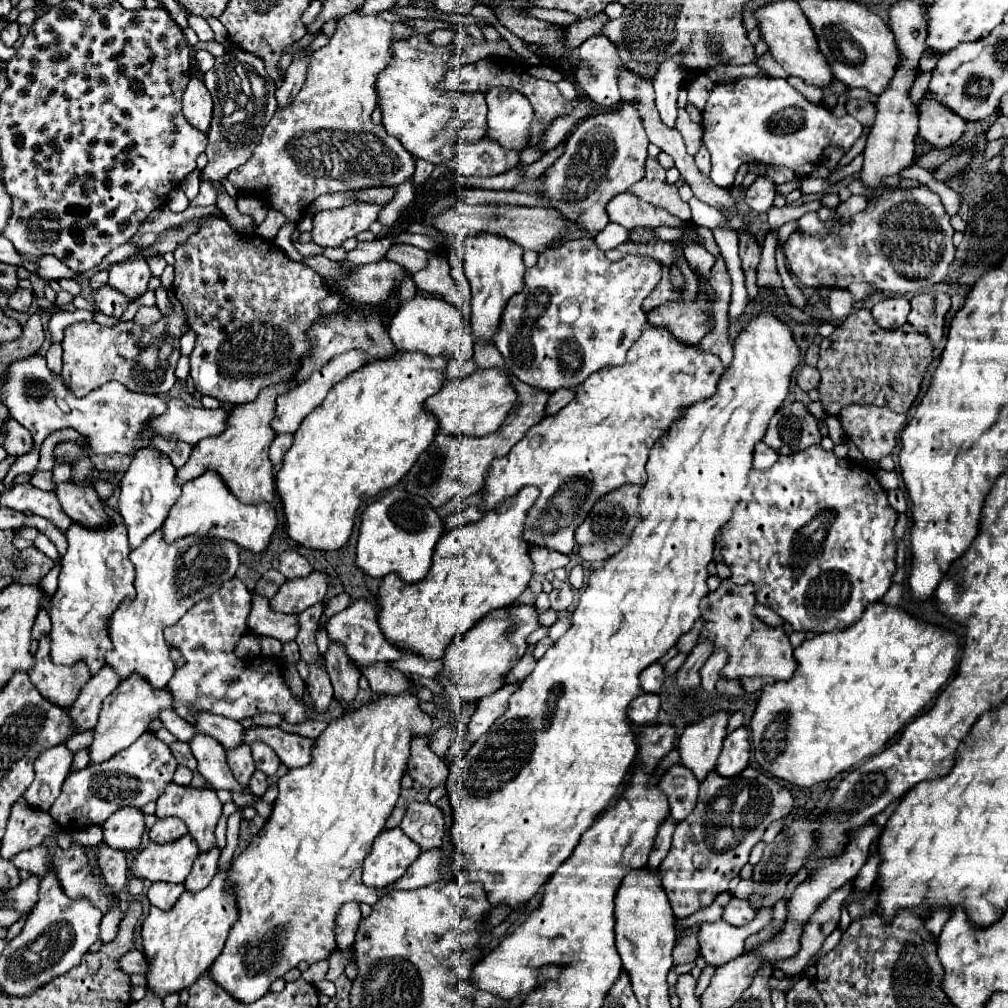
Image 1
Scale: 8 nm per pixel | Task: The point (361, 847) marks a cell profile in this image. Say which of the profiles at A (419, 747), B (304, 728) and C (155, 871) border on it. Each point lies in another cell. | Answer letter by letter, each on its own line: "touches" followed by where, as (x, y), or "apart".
A: touches (408, 750)
B: touches (321, 732)
C: apart

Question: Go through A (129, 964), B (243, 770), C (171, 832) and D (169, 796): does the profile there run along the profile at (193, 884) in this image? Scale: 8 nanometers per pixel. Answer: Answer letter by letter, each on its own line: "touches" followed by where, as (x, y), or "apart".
A: apart
B: apart
C: apart
D: touches (208, 851)

